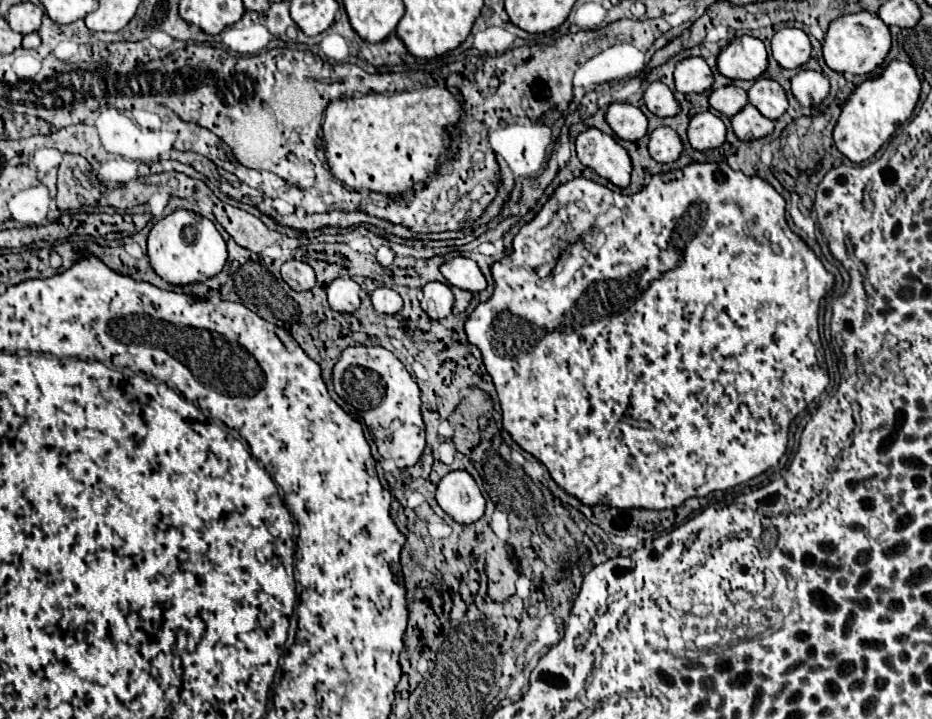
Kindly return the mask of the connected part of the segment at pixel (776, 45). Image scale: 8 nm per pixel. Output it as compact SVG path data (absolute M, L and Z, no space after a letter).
M784 27L772 39L772 55L784 69L802 67L812 53L812 43L802 29Z

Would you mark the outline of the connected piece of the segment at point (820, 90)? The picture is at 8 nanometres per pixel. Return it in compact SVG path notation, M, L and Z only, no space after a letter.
M800 71L792 79L792 93L804 107L816 107L820 105L830 91L830 81L826 75L818 71Z

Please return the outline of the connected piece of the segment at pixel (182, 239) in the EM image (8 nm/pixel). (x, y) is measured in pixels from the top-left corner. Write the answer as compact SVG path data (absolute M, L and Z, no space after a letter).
M178 209L154 223L148 237L148 257L152 269L170 285L192 285L218 275L226 265L228 253L222 235L210 219Z

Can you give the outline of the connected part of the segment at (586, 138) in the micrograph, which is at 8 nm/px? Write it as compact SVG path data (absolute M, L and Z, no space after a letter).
M588 129L578 135L576 151L582 165L596 171L616 187L626 189L630 185L632 159L624 147L620 147L610 135Z

